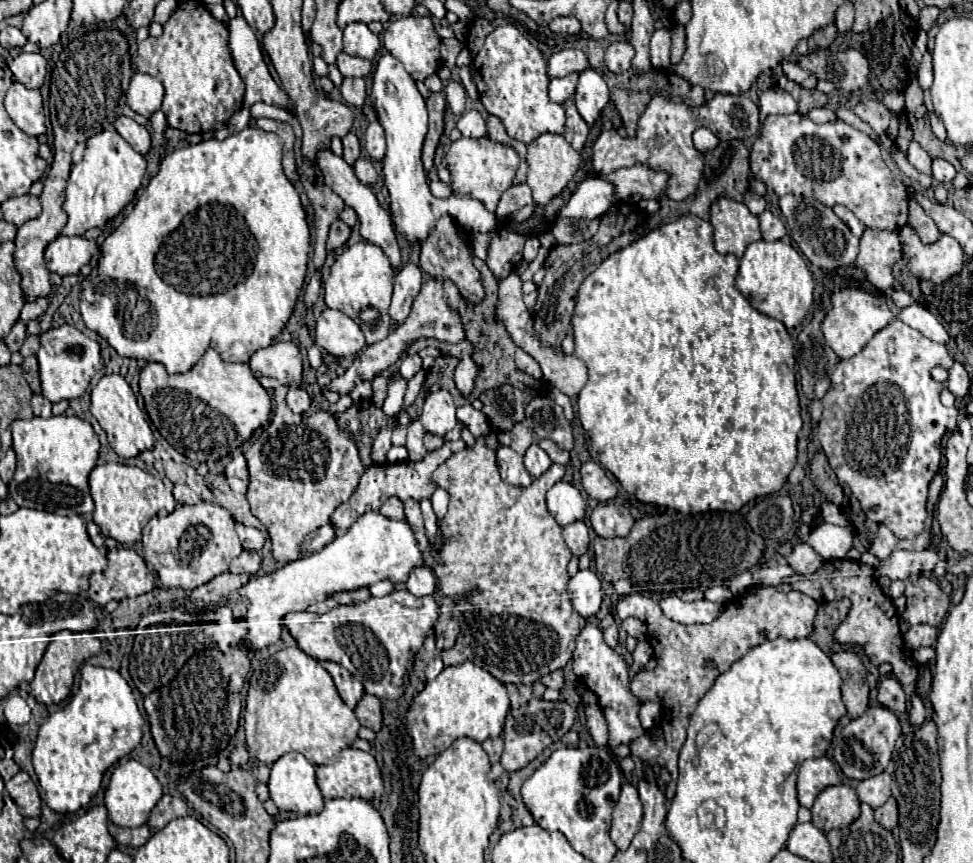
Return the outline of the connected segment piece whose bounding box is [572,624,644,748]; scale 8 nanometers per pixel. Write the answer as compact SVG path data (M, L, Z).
M586 624L576 640L574 650L574 674L578 680L592 692L598 694L598 704L606 716L608 724L608 744L610 748L618 744L630 744L638 736L644 734L644 728L638 720L640 700L630 692L630 676L628 666L622 656L618 656L610 646L606 646L602 638L602 630L596 624Z

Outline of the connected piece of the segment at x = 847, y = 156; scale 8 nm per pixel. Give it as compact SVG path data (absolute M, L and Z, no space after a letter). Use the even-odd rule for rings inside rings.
M782 114L768 116L762 122L762 132L750 150L752 174L770 186L778 196L796 194L810 196L832 208L836 204L848 206L866 228L898 232L908 222L908 186L894 182L894 172L882 160L880 146L872 142L866 134L852 128L850 124L836 120L834 124L814 124L804 114Z

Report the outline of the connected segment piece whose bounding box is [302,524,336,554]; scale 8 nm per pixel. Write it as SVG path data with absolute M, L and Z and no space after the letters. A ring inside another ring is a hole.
M330 524L318 528L316 532L310 532L310 536L306 536L306 540L302 542L302 552L304 554L312 554L312 552L322 550L334 538L334 534L336 534L336 530Z

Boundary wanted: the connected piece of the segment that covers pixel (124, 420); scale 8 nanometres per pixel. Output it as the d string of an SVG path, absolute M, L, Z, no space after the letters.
M120 374L102 376L100 382L92 388L90 412L104 428L112 450L120 458L134 458L144 450L152 450L152 446L154 446L152 430L144 418L144 412L138 408L138 402L136 402L136 396L134 396L130 384Z

